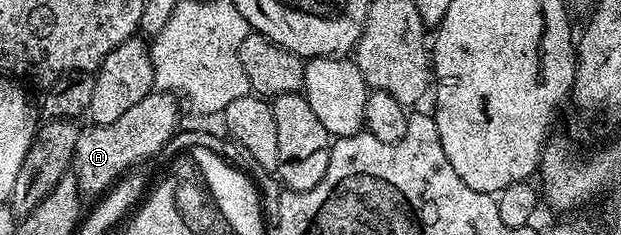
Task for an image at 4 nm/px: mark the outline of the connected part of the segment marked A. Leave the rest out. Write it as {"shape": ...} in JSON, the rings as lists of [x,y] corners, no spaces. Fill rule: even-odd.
{"shape":[[[152,91],[140,99],[140,103],[128,107],[120,119],[103,125],[90,123],[87,129],[86,126],[79,128],[72,162],[79,193],[91,199],[101,198],[123,174],[146,163],[142,161],[149,157],[158,157],[179,128],[178,102],[179,98],[173,92]]]}

